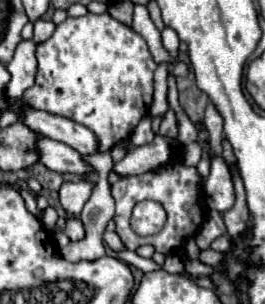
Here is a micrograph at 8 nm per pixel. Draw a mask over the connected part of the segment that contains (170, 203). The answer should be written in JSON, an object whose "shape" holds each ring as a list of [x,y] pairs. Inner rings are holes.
{"shape":[[[173,160],[171,164],[165,164],[163,168],[157,168],[155,172],[149,172],[143,176],[123,178],[111,186],[111,192],[117,202],[117,212],[113,218],[117,224],[117,234],[129,250],[137,250],[141,244],[153,244],[157,252],[169,254],[171,244],[181,244],[183,240],[191,238],[195,234],[195,230],[199,228],[199,224],[205,220],[203,192],[199,188],[197,168],[187,168],[181,164],[181,160]],[[141,200],[155,200],[155,202],[163,204],[163,208],[167,210],[167,222],[157,236],[137,236],[129,226],[131,210]]]}

